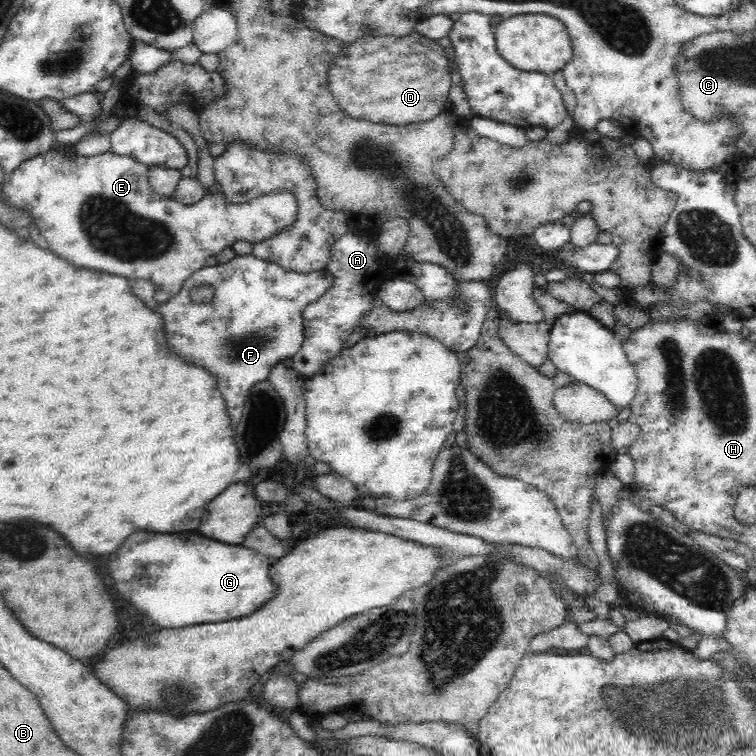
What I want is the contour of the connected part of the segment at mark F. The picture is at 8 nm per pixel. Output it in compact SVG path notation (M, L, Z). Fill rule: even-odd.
M250 253L236 255L226 263L202 267L186 279L182 288L172 298L168 298L162 304L156 302L155 284L152 282L146 279L135 279L130 286L132 286L132 292L150 310L164 316L168 346L186 362L202 366L218 378L217 390L225 400L229 420L235 428L242 416L242 406L250 388L256 383L267 380L274 364L293 357L300 350L304 339L304 308L314 300L320 299L320 296L332 287L332 273L326 268L309 273L292 272L267 260L256 258ZM200 285L212 287L214 296L210 302L194 302L190 298L190 291Z

